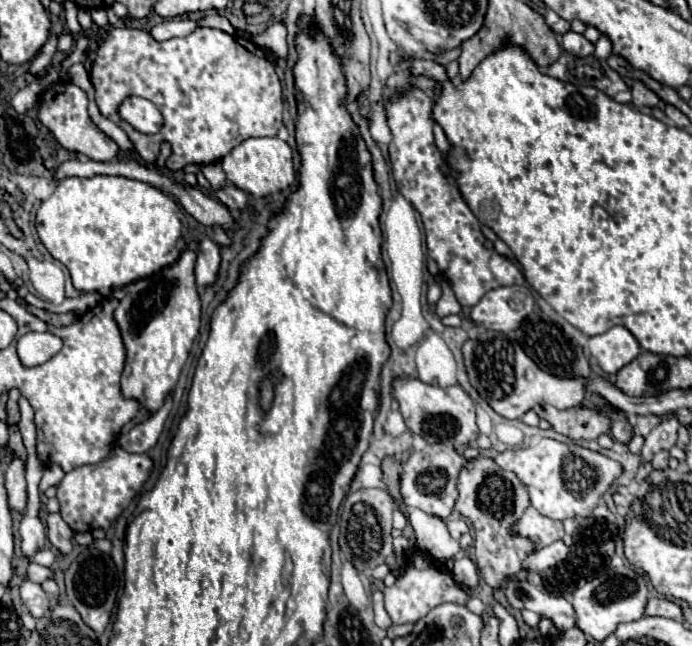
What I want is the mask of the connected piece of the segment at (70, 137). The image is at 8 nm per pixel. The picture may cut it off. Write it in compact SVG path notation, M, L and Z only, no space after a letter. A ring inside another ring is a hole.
M58 81L54 85L50 85L42 97L40 97L40 111L38 111L38 119L54 133L56 141L74 153L82 153L92 161L112 161L118 157L120 147L106 135L102 133L92 119L88 117L88 95L86 91L82 91L80 87L76 87L70 81Z

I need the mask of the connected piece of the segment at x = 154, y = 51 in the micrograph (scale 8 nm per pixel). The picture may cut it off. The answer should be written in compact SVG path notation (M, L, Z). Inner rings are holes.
M130 27L110 29L106 35L106 43L96 51L96 59L90 69L90 83L94 85L96 105L100 113L106 119L114 121L132 139L138 155L146 163L156 161L160 145L164 141L170 143L172 153L166 161L166 167L170 171L178 171L190 163L196 165L218 163L226 153L230 153L236 145L240 145L240 141L246 141L250 137L276 137L278 129L282 127L282 113L284 113L282 85L266 53L250 39L228 35L224 31L210 27L198 27L194 33L186 37L174 37L168 41L156 41L144 29L130 29ZM130 95L144 97L160 109L160 113L164 115L164 127L160 133L156 135L136 133L136 129L132 129L118 117L116 109L120 101L124 101Z

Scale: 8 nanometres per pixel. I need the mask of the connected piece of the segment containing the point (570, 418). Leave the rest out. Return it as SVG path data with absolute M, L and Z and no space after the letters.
M540 403L534 407L540 419L546 419L554 431L570 437L570 439L598 439L598 435L608 433L610 419L600 415L596 409L576 407L560 411L552 405Z

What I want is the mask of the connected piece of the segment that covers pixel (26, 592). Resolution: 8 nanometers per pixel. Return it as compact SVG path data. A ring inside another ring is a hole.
M24 581L20 585L20 597L26 605L26 609L32 613L34 619L40 619L46 615L46 611L50 609L50 599L48 595L44 593L44 589L40 585L34 585L32 581Z

